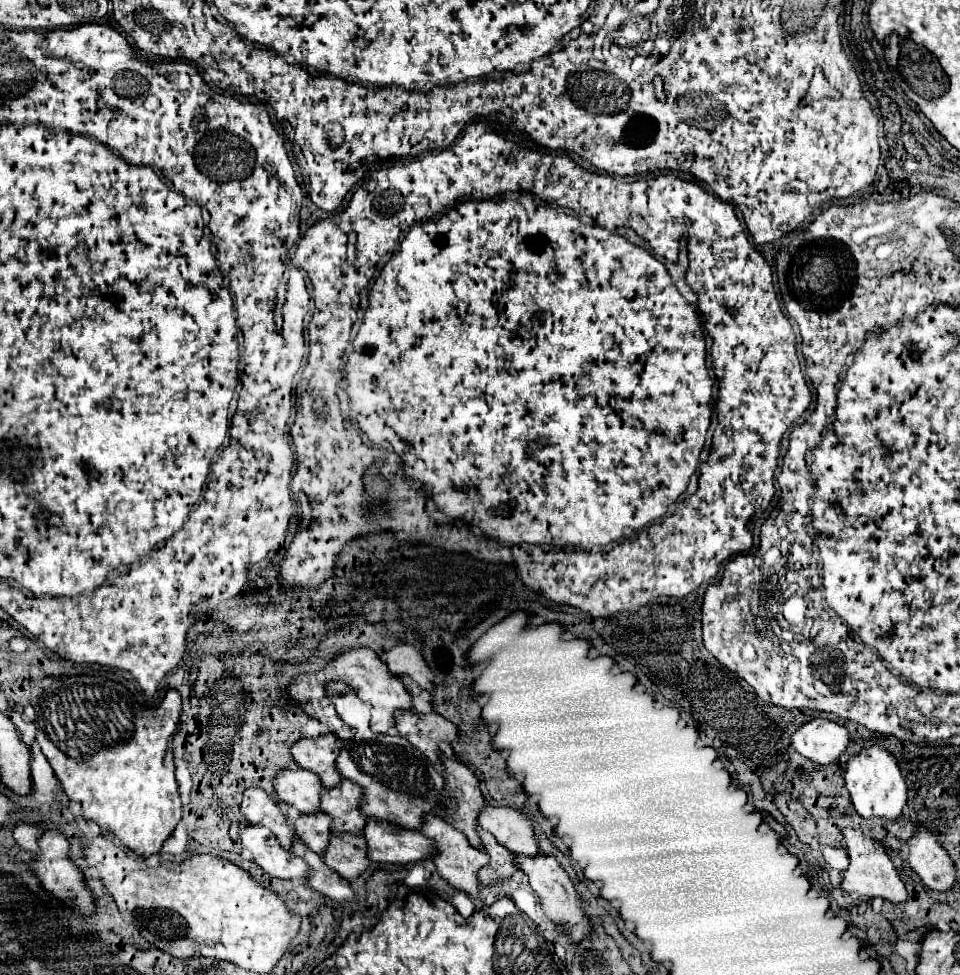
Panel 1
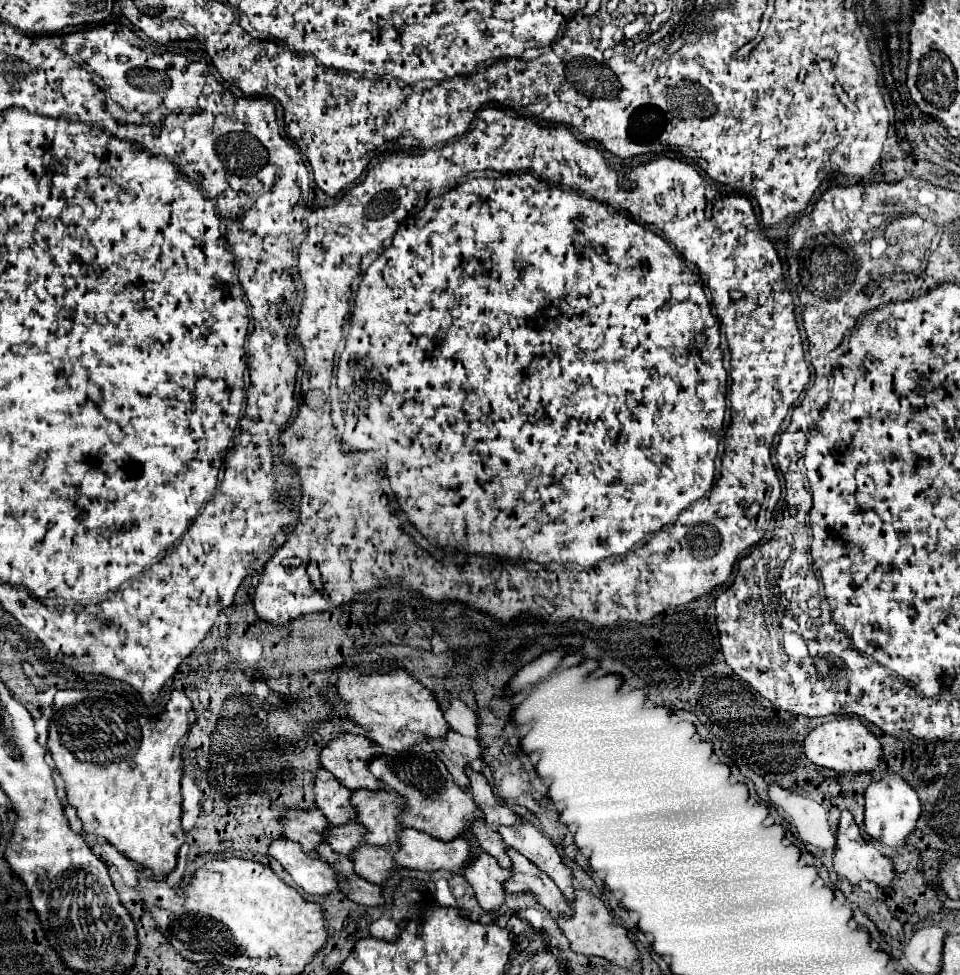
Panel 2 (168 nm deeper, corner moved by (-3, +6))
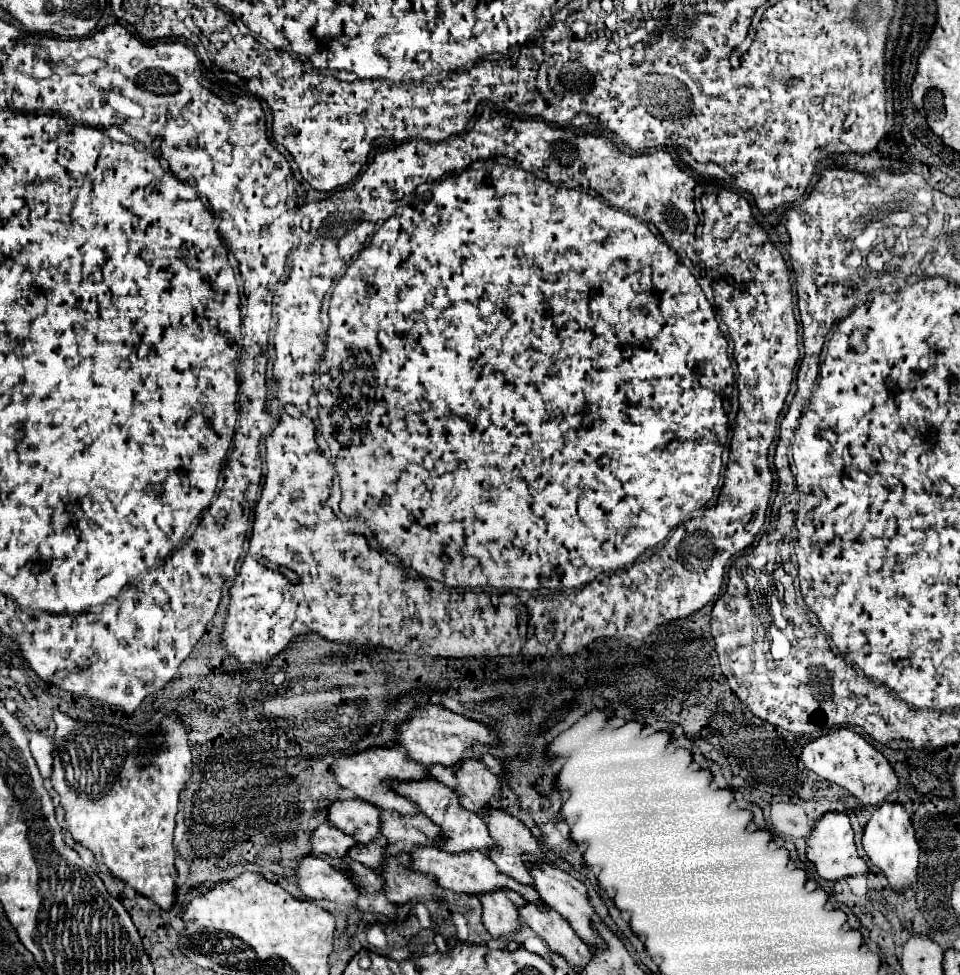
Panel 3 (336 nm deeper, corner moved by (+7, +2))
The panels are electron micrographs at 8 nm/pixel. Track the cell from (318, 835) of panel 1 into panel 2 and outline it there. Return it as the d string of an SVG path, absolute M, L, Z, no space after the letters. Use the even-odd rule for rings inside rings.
M346 822L346 824L340 824L340 826L330 826L324 832L324 840L332 846L334 852L348 856L348 852L352 852L358 844L364 842L362 832L364 832L364 828L360 824Z

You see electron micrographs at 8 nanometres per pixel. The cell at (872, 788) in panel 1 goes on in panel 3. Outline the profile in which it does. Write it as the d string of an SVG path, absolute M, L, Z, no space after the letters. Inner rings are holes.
M882 804L872 812L870 822L864 828L864 838L862 846L866 850L866 856L874 866L878 866L884 876L890 882L892 892L906 892L918 882L918 856L920 856L920 846L914 836L914 826L910 816L900 804Z

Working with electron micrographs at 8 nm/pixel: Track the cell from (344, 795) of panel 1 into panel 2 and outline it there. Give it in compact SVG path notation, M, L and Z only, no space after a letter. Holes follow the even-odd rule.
M366 788L352 790L352 808L356 808L356 820L366 828L364 842L368 844L394 844L402 826L398 824L400 796L394 790L382 788L370 792Z

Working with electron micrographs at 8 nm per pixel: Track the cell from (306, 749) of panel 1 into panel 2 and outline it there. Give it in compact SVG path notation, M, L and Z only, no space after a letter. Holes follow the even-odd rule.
M340 734L320 750L320 764L350 790L378 790L384 788L382 782L368 772L368 760L376 754L374 744L366 736Z

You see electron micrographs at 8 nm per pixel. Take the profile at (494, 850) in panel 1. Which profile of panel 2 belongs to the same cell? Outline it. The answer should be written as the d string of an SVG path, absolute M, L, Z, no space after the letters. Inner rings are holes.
M506 848L506 852L512 860L512 876L504 882L506 892L532 892L538 902L550 910L554 920L560 914L572 914L562 892L536 864L532 864L526 856L520 856L520 852L516 852L514 848Z

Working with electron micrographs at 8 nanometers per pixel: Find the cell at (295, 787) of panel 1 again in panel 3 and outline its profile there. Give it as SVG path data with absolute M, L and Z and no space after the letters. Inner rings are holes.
M338 800L328 808L330 822L360 844L380 836L380 810L364 800Z

